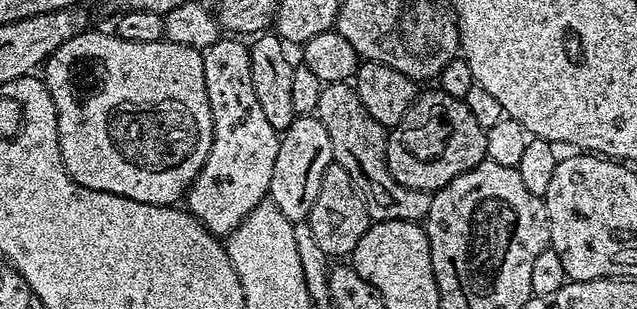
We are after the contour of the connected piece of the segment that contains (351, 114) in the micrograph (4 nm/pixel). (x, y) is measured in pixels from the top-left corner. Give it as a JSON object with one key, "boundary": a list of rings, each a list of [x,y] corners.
{"boundary":[[[350,83],[324,84],[321,90],[321,102],[317,102],[315,112],[319,121],[329,130],[329,142],[333,146],[334,163],[349,170],[349,178],[357,186],[357,190],[367,199],[367,209],[372,221],[380,220],[414,220],[426,221],[431,205],[432,193],[413,190],[401,186],[389,174],[387,165],[388,129],[361,106],[361,98]]]}

